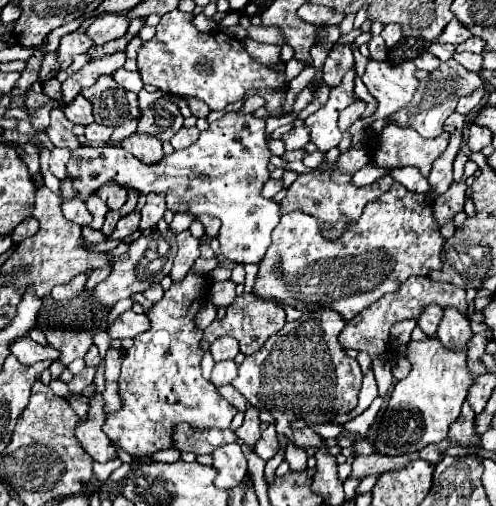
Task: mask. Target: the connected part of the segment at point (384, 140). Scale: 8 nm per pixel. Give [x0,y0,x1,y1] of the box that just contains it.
[369,121,451,177]

